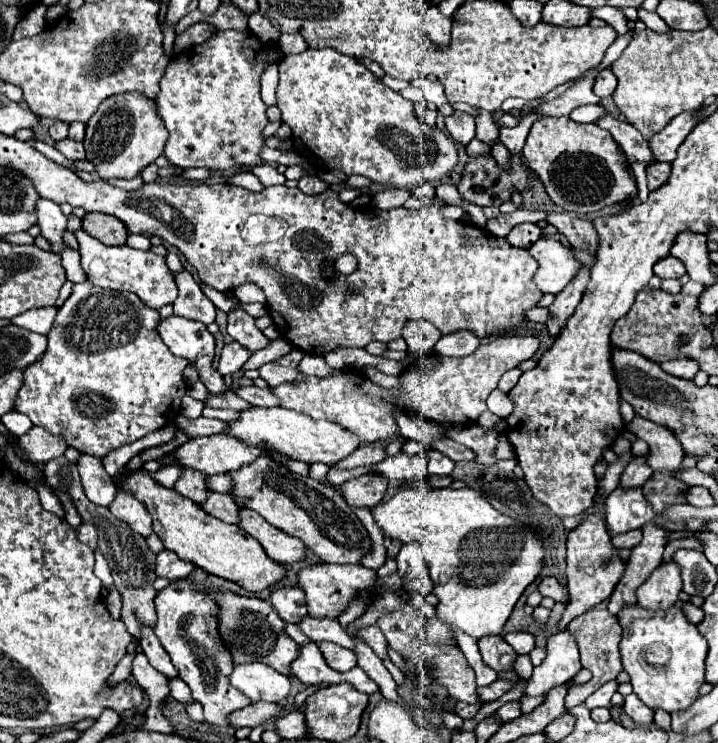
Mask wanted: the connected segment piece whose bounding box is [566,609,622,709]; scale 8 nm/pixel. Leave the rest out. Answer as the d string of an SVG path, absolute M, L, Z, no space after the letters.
M592 609L586 611L584 615L576 617L568 623L568 631L575 637L578 643L580 653L580 661L583 668L592 671L592 679L588 683L582 685L572 685L568 695L566 695L566 707L574 707L584 703L584 699L594 693L598 687L602 687L606 681L616 679L616 675L622 671L622 663L620 663L620 651L618 651L618 643L620 643L620 633L622 629L618 627L618 621L606 611L606 609Z

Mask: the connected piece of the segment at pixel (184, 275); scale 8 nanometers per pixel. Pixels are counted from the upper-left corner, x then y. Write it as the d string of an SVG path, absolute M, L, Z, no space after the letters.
M182 269L176 273L176 285L178 285L178 299L174 301L174 313L184 315L186 319L200 321L204 325L210 325L216 319L216 307L212 301L202 293L200 283L192 277L188 269Z

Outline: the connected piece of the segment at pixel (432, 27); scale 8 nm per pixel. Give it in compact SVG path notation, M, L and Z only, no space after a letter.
M430 5L428 13L424 17L424 31L428 33L430 41L436 47L440 47L440 49L450 47L450 27L452 27L452 19L440 15L436 5Z

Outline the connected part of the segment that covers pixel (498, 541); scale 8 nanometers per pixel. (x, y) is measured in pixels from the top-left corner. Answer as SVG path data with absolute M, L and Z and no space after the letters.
M423 484L406 487L400 489L390 501L382 501L370 507L370 513L378 527L384 531L386 539L398 541L400 545L418 541L424 549L424 559L430 567L430 575L434 581L432 593L438 597L436 615L426 621L424 639L434 645L456 645L456 635L452 631L454 627L462 629L474 639L500 635L516 601L542 569L542 541L532 531L526 531L520 521L498 513L490 503L486 503L486 499L478 491L470 487L433 489Z

